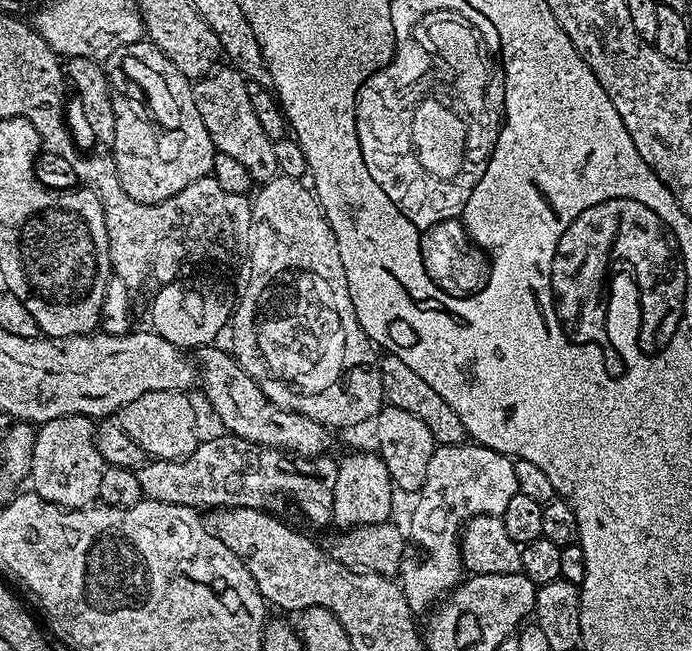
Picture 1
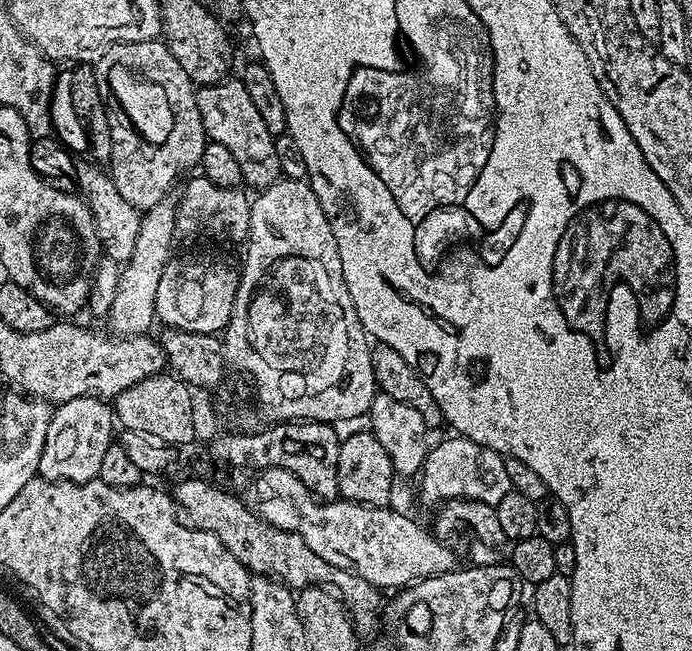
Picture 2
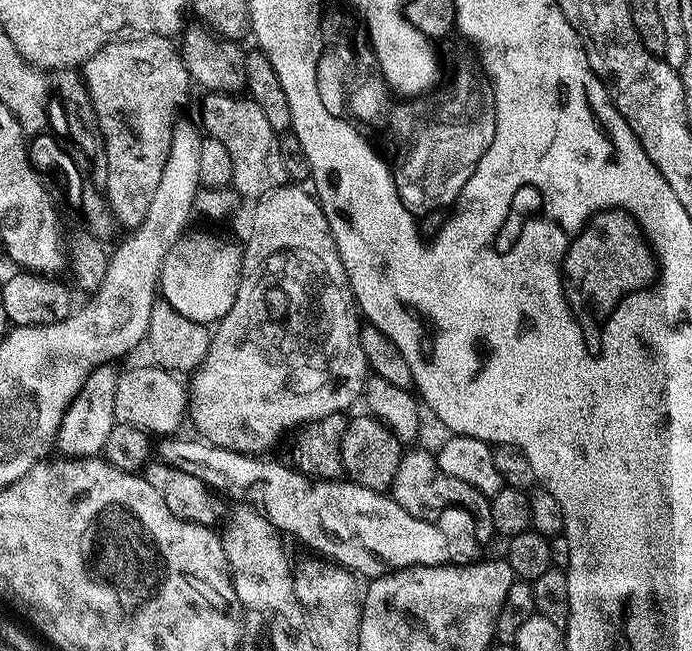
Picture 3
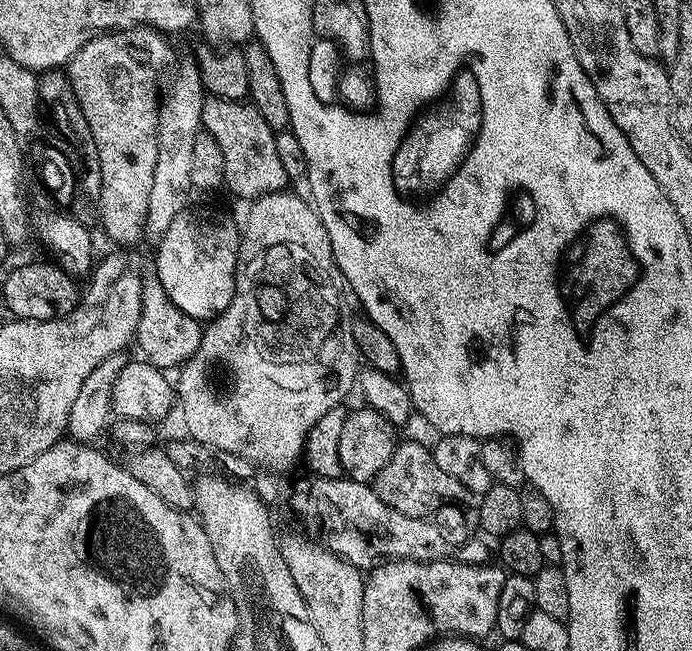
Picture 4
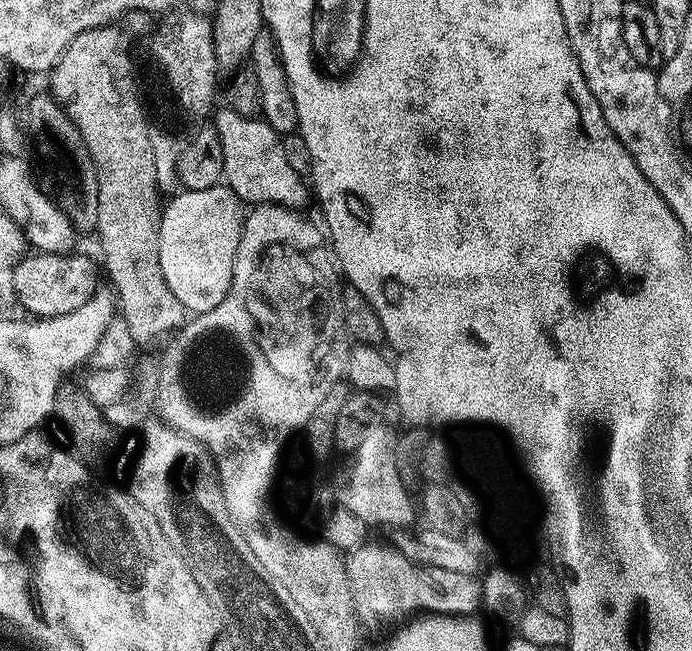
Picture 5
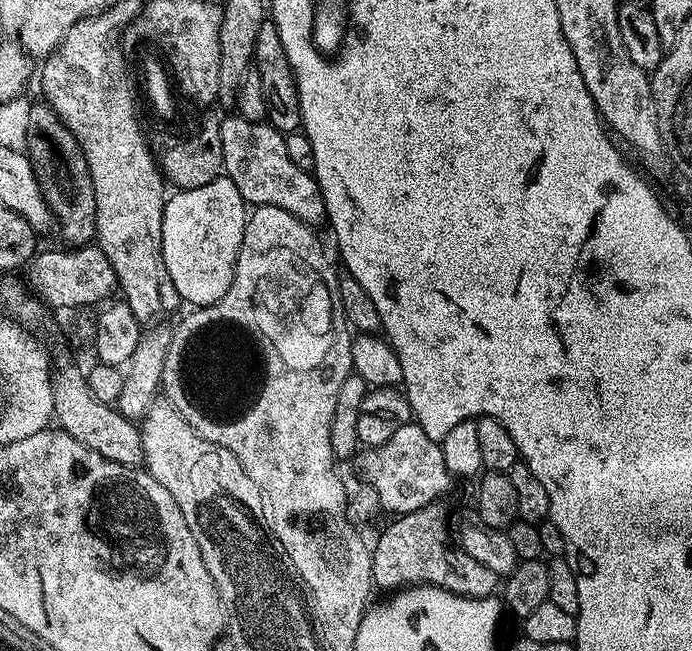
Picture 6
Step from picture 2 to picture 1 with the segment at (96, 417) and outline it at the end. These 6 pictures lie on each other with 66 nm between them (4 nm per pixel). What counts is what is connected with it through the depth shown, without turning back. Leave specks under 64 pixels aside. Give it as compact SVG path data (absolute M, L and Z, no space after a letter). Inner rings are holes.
M80 414L52 419L37 429L28 475L37 496L61 508L87 508L97 501L106 465L98 450L96 430L95 421Z

